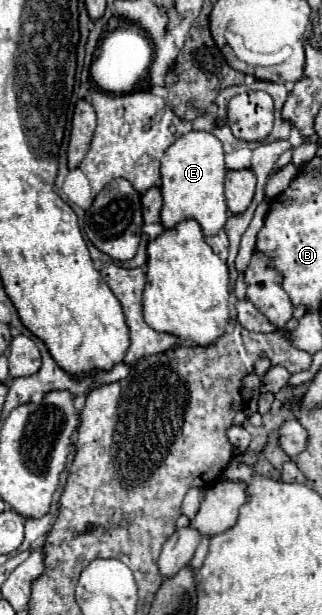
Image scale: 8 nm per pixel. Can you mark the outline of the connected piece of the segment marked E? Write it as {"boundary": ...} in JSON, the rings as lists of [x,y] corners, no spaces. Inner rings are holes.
{"boundary":[[[189,132],[181,136],[161,160],[161,194],[163,194],[163,210],[161,224],[165,228],[173,228],[183,220],[197,220],[205,236],[213,236],[227,222],[227,202],[223,194],[225,180],[225,160],[221,142],[209,132]]]}

